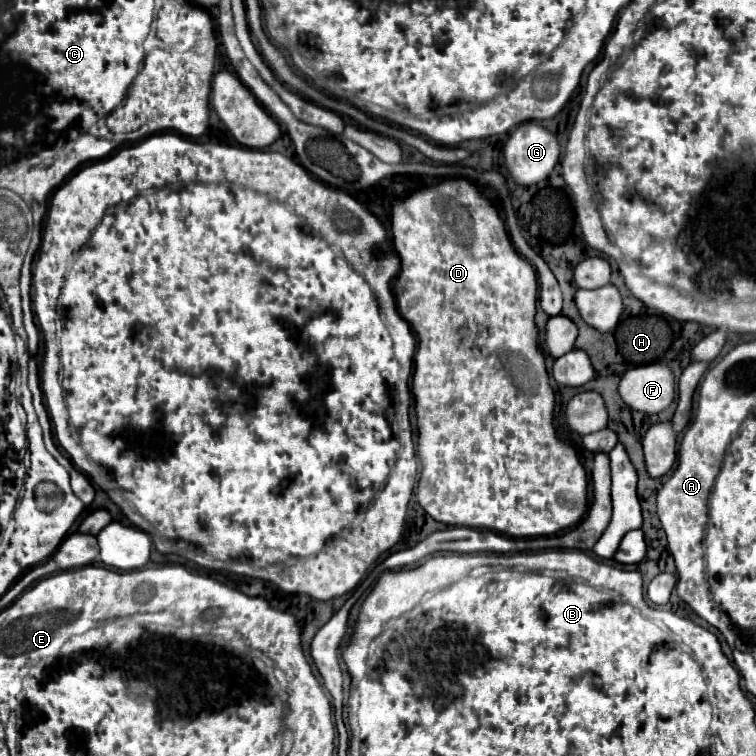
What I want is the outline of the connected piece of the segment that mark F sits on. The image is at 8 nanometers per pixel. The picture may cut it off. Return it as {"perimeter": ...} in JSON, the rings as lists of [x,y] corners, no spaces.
{"perimeter":[[[662,363],[632,367],[624,373],[618,393],[626,407],[656,415],[674,401],[674,375]]]}

